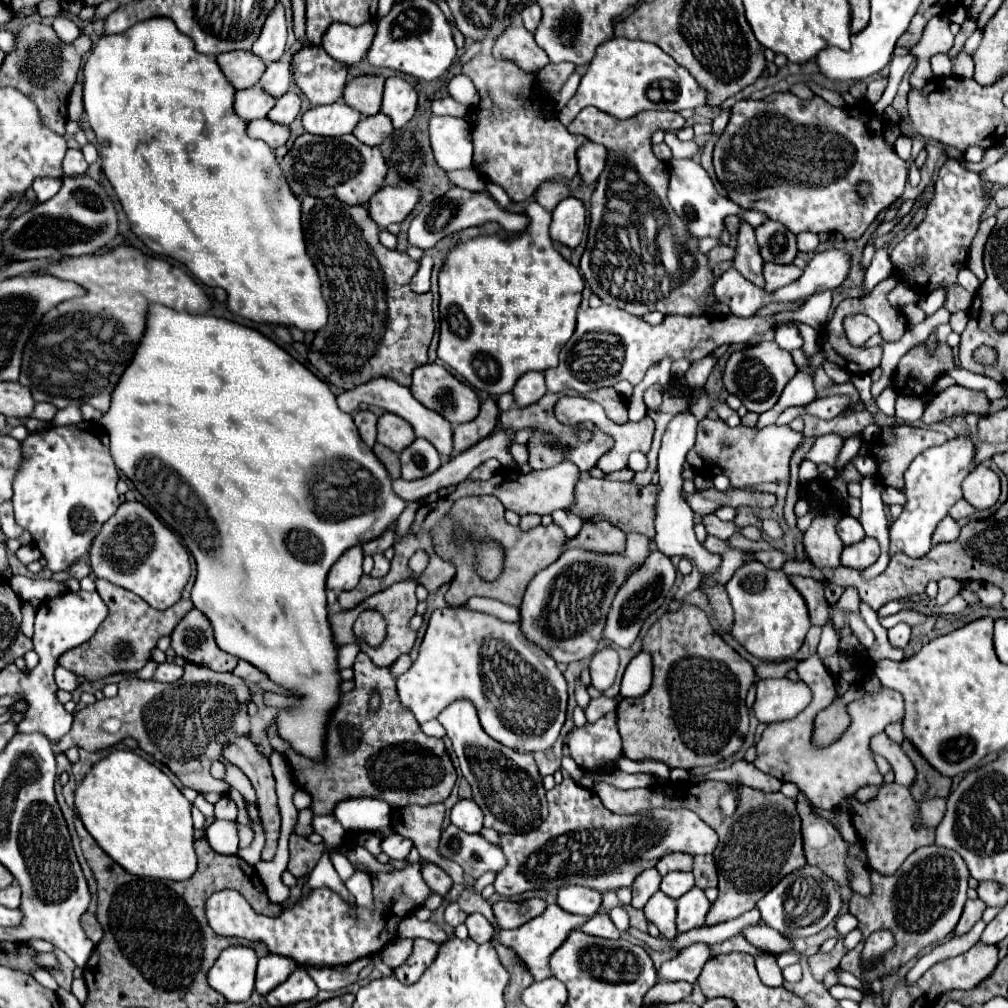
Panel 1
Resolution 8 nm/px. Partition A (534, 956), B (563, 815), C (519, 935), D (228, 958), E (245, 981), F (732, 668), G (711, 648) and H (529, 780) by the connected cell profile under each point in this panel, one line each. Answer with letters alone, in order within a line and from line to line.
A C
B
D E
F G
H

